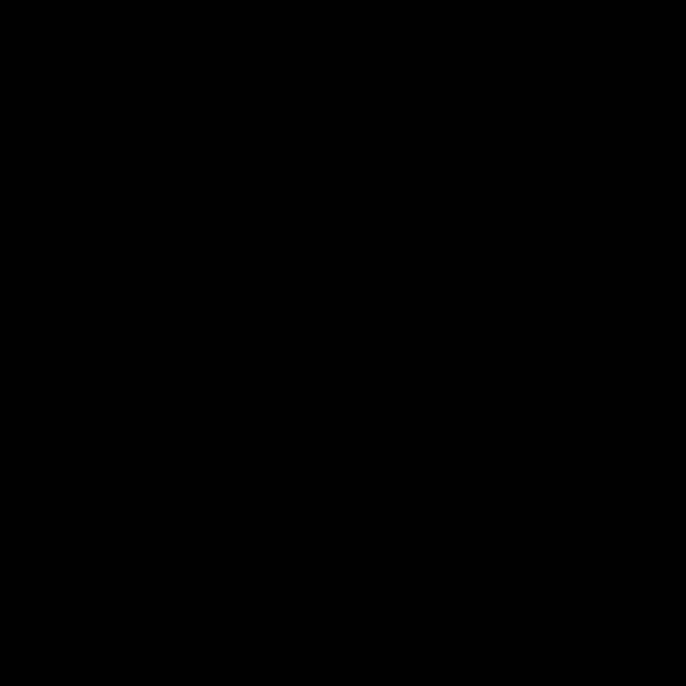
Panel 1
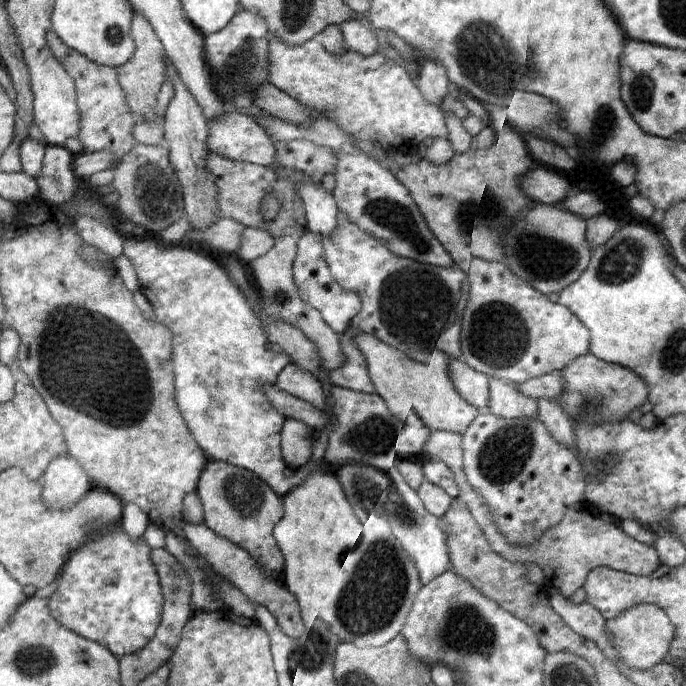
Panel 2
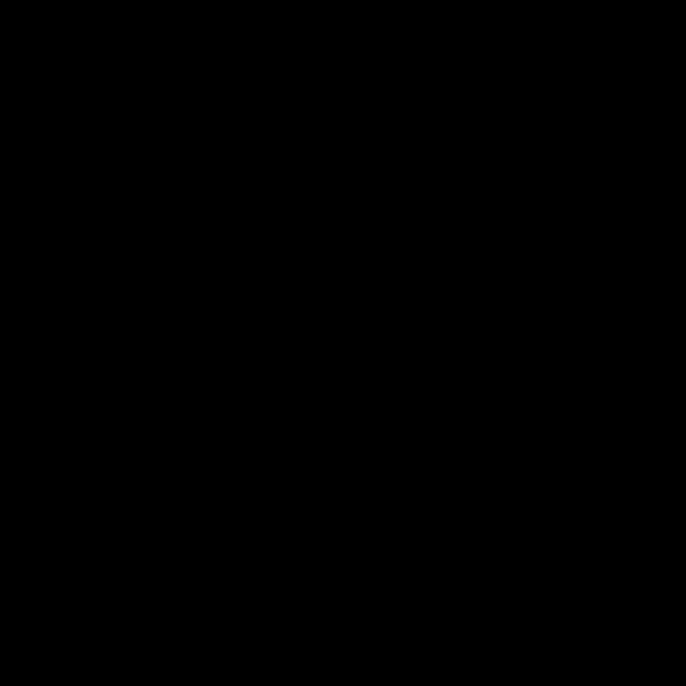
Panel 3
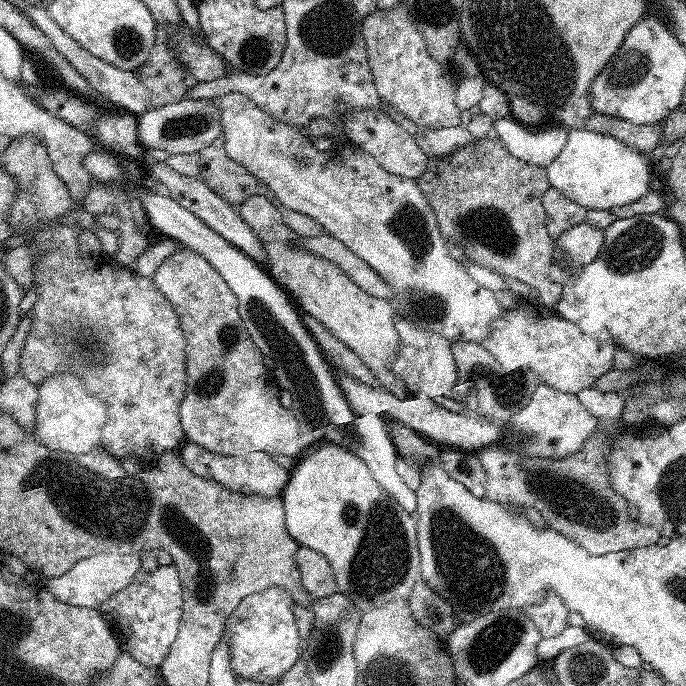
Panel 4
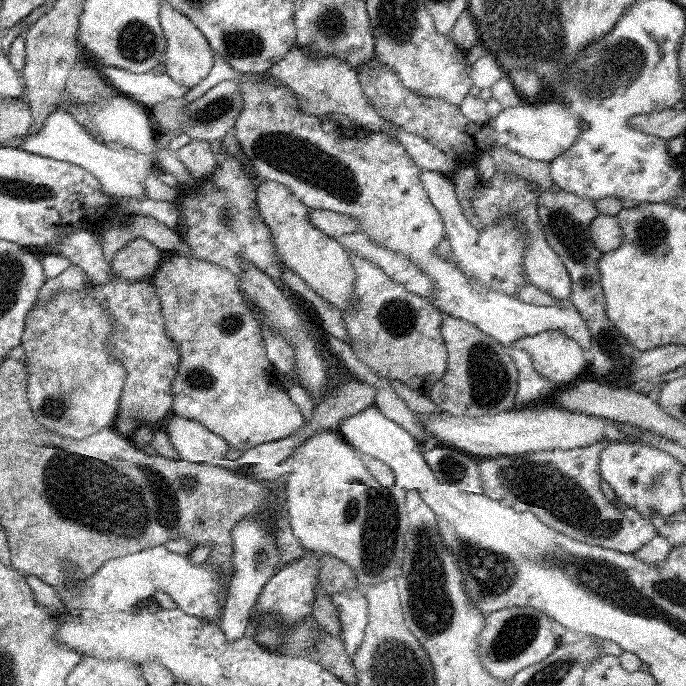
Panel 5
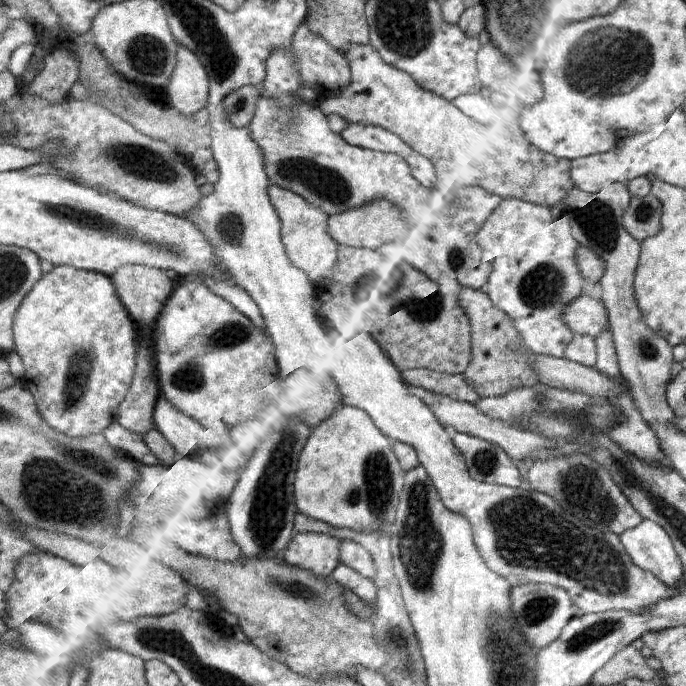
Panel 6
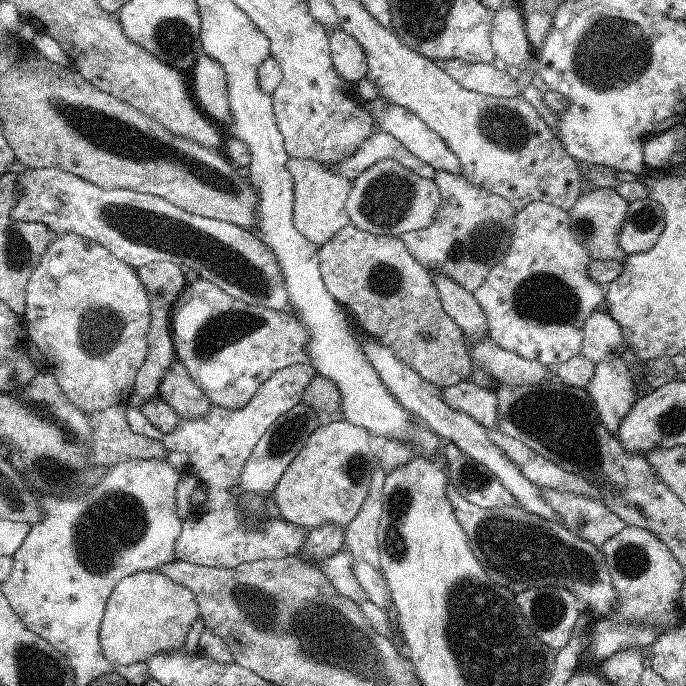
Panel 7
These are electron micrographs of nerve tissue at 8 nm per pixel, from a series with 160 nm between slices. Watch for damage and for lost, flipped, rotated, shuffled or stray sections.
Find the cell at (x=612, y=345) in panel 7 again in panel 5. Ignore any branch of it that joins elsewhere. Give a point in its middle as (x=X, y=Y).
(x=367, y=175)

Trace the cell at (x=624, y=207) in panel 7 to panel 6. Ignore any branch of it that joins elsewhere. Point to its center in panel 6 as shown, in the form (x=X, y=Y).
(x=597, y=211)

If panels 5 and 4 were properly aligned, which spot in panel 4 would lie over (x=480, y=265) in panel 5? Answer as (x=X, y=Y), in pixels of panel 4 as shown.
(x=480, y=269)

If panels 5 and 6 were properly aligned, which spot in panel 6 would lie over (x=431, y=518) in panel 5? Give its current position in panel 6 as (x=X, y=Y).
(x=432, y=505)

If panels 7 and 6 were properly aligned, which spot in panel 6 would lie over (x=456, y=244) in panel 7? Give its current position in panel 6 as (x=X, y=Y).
(x=453, y=243)

